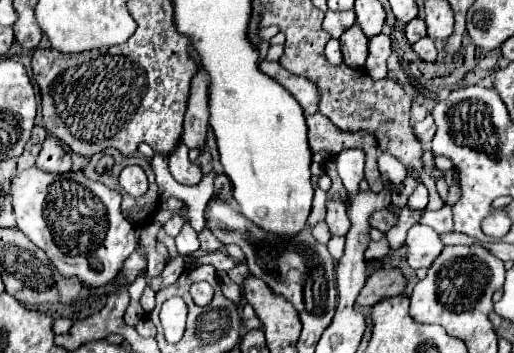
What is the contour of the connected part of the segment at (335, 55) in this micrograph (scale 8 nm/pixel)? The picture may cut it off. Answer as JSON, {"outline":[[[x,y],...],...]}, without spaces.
{"outline":[[[330,40],[328,46],[326,46],[326,58],[332,62],[332,64],[342,64],[342,52],[340,52],[340,42],[338,40]]]}

